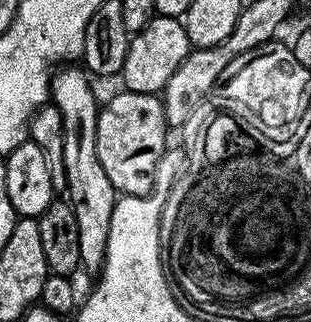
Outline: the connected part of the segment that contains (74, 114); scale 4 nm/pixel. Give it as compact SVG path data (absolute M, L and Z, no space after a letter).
M75 67L60 68L52 76L50 100L61 111L63 166L67 176L65 193L72 211L77 215L77 231L81 231L79 264L84 270L87 268L99 271L103 268L103 260L107 254L109 223L113 207L117 203L117 190L113 183L109 183L109 175L105 175L101 159L97 159L97 119L101 108L100 102L95 102L95 93L87 82L88 74L82 68L71 68Z

